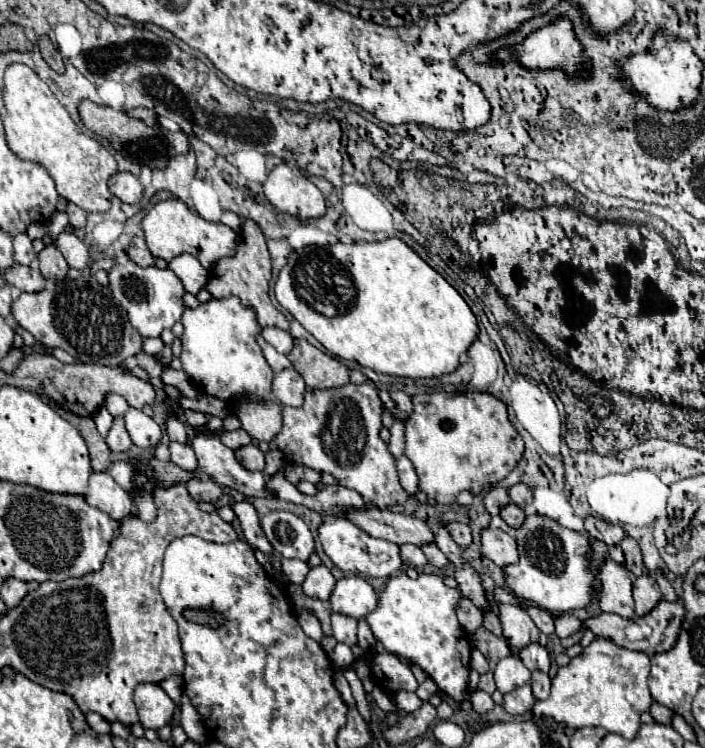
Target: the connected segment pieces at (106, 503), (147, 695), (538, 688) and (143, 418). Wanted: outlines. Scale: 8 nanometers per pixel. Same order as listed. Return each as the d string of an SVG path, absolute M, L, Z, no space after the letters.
M108 473L90 475L86 503L108 513L114 521L120 521L124 515L134 511L130 495Z
M140 683L134 691L134 703L138 707L138 717L144 729L162 729L172 713L174 713L174 701L154 683Z
M542 671L532 673L532 691L536 699L548 699L550 695L550 677Z
M134 407L128 409L128 413L124 415L124 421L126 421L126 429L130 433L132 443L142 449L154 447L162 439L162 429L154 423L154 419Z

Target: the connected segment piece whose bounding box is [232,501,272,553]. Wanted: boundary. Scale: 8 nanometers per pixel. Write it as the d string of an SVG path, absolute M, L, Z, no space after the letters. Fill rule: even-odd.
M240 501L240 503L232 503L232 511L236 513L240 525L242 525L242 531L248 539L248 543L262 551L262 553L272 553L272 545L268 543L262 527L260 527L260 519L258 519L258 511L254 509L252 503L248 501Z

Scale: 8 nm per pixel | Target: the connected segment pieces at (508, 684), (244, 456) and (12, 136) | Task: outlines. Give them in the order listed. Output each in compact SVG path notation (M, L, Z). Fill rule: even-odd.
M518 657L500 659L494 669L494 681L500 693L510 693L516 687L522 687L530 681L530 671Z
M254 445L240 447L236 451L236 459L242 463L242 467L250 471L264 471L264 453Z
M14 63L4 73L4 129L8 147L26 161L36 161L56 183L56 191L66 201L80 209L108 211L112 207L112 193L108 189L110 175L116 173L114 155L96 139L84 135L62 107L48 83L42 81L30 67Z

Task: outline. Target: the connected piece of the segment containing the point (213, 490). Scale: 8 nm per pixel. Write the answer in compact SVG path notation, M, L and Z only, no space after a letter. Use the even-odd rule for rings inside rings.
M190 479L190 483L186 483L188 493L196 499L196 501L218 501L222 495L222 487L212 481L212 479Z

